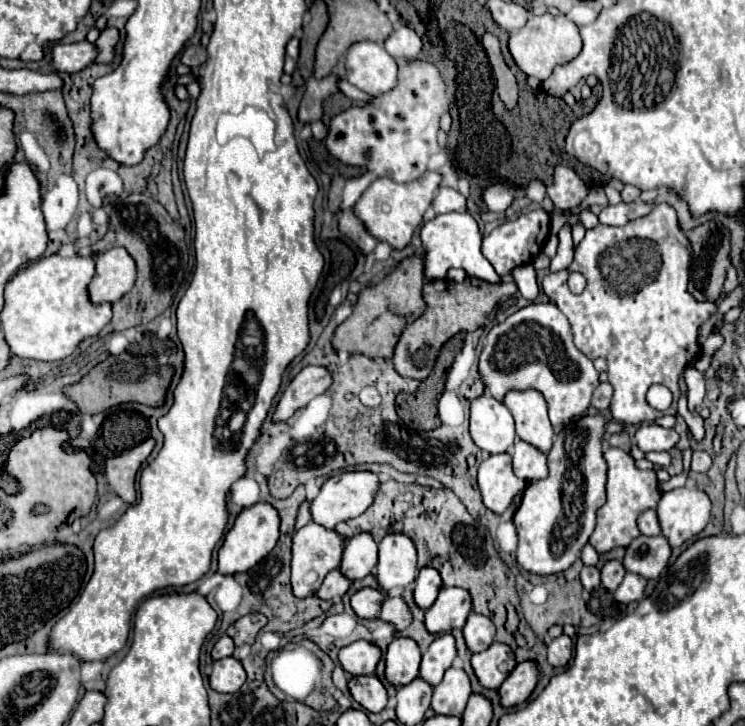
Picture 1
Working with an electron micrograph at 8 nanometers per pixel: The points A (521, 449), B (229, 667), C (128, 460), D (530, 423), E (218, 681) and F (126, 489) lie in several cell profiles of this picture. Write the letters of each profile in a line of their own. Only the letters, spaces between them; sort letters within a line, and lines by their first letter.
A
B E
C F
D

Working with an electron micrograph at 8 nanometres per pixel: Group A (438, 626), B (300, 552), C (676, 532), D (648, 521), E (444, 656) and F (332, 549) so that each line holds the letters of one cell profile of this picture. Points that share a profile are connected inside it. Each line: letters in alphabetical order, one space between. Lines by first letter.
A
B F
C
D
E

